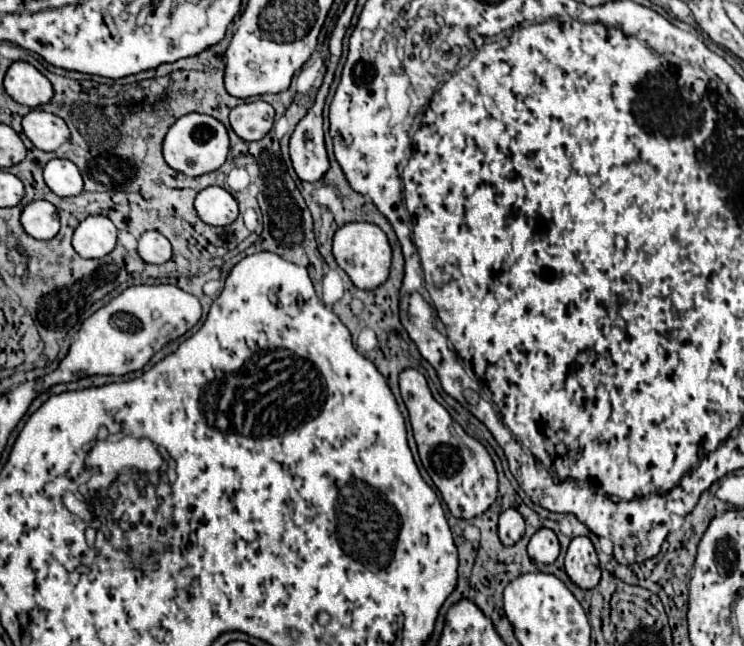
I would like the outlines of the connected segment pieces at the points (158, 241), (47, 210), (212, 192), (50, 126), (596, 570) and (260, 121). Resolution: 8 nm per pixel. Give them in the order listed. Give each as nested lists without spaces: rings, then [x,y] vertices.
[[[146,231],[138,239],[138,255],[146,263],[166,263],[172,257],[172,245],[170,241],[158,233],[158,231]]]
[[[32,201],[22,211],[22,227],[34,239],[52,239],[60,231],[58,211],[50,201]]]
[[[206,187],[196,195],[198,217],[208,225],[230,225],[238,217],[236,199],[222,187]]]
[[[30,111],[22,119],[24,133],[42,151],[56,151],[70,139],[70,129],[64,119],[46,111]]]
[[[574,537],[566,553],[566,573],[582,587],[592,589],[600,581],[600,565],[590,537]]]
[[[266,101],[242,103],[230,111],[230,125],[244,141],[262,139],[274,123],[274,107]]]

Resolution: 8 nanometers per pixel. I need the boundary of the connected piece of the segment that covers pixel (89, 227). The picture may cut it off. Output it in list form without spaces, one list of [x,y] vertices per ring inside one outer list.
[[[102,215],[88,217],[76,227],[72,245],[80,257],[86,259],[104,257],[116,245],[116,227],[108,217]]]

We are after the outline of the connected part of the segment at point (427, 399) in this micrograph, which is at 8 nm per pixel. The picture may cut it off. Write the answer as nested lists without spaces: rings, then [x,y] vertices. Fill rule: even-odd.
[[[404,369],[400,373],[400,395],[410,415],[410,425],[414,429],[414,439],[418,445],[418,455],[438,487],[442,499],[446,501],[450,513],[458,519],[472,519],[484,513],[496,499],[498,493],[498,477],[496,467],[486,451],[486,447],[470,437],[464,429],[462,435],[452,431],[454,419],[450,413],[430,395],[430,387],[426,377],[416,369]]]

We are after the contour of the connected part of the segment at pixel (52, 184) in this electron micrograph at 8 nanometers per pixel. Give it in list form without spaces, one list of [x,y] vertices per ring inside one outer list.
[[[52,159],[44,167],[46,185],[60,197],[78,195],[84,189],[82,175],[70,159]]]

